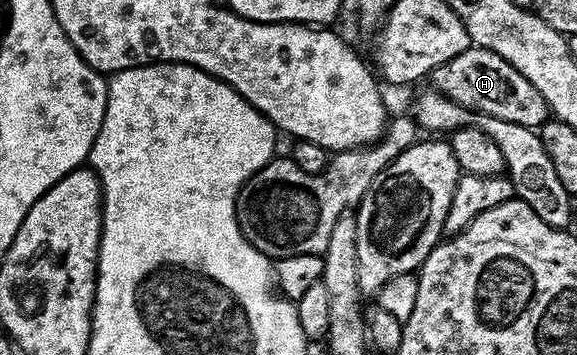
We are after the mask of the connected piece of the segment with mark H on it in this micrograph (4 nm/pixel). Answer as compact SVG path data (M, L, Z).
M472 47L461 51L461 55L449 59L449 63L431 72L429 81L450 101L456 101L461 107L474 112L484 113L487 117L505 119L534 130L549 120L549 110L541 91L537 91L537 87L533 87L533 83L529 83L529 79L525 79L517 67L488 49Z

